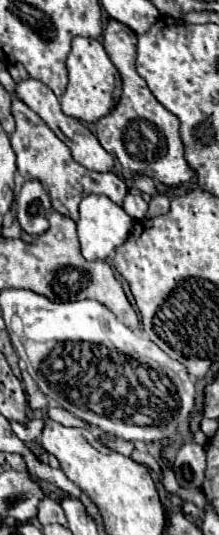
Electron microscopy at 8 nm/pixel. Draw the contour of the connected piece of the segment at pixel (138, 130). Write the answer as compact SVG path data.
M108 19L104 27L104 49L110 55L112 63L116 63L122 75L122 99L120 103L96 123L96 135L100 145L112 153L124 169L154 177L164 185L178 185L196 175L188 161L184 159L184 145L180 137L180 119L172 115L166 107L162 107L156 97L146 87L146 81L136 73L136 33L118 23L116 19Z

